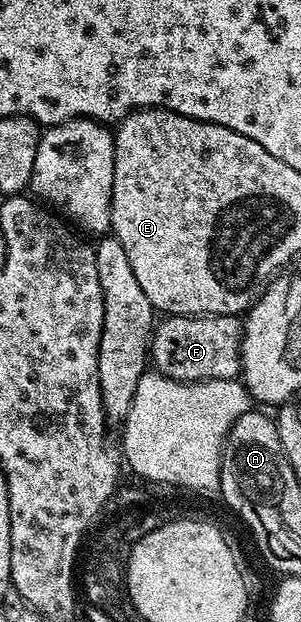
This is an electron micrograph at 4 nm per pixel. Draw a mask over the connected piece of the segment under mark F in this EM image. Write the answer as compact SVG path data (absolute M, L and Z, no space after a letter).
M176 314L166 316L155 325L150 339L149 353L152 362L162 369L168 378L177 378L179 382L205 382L207 378L237 379L240 374L240 355L244 337L244 322L233 314L215 314L213 316L187 316Z

